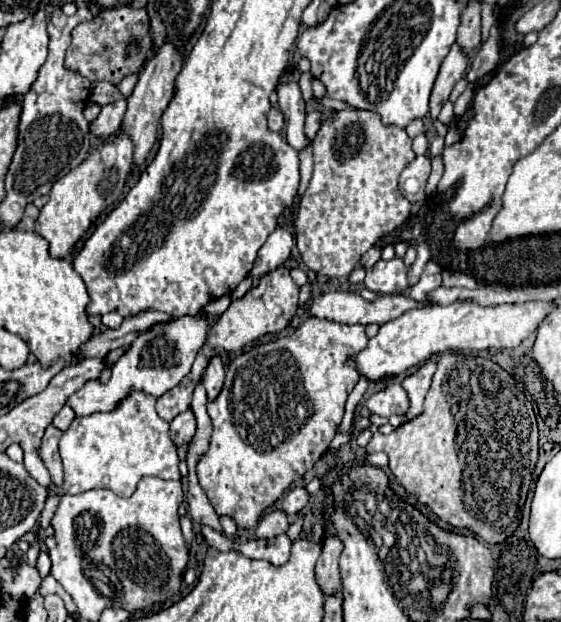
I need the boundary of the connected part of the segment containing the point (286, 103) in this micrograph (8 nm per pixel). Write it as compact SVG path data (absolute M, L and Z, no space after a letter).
M278 81L276 85L276 95L278 95L278 107L288 119L286 123L286 139L294 149L302 149L308 145L308 139L304 137L304 99L300 93L300 87L296 81Z

